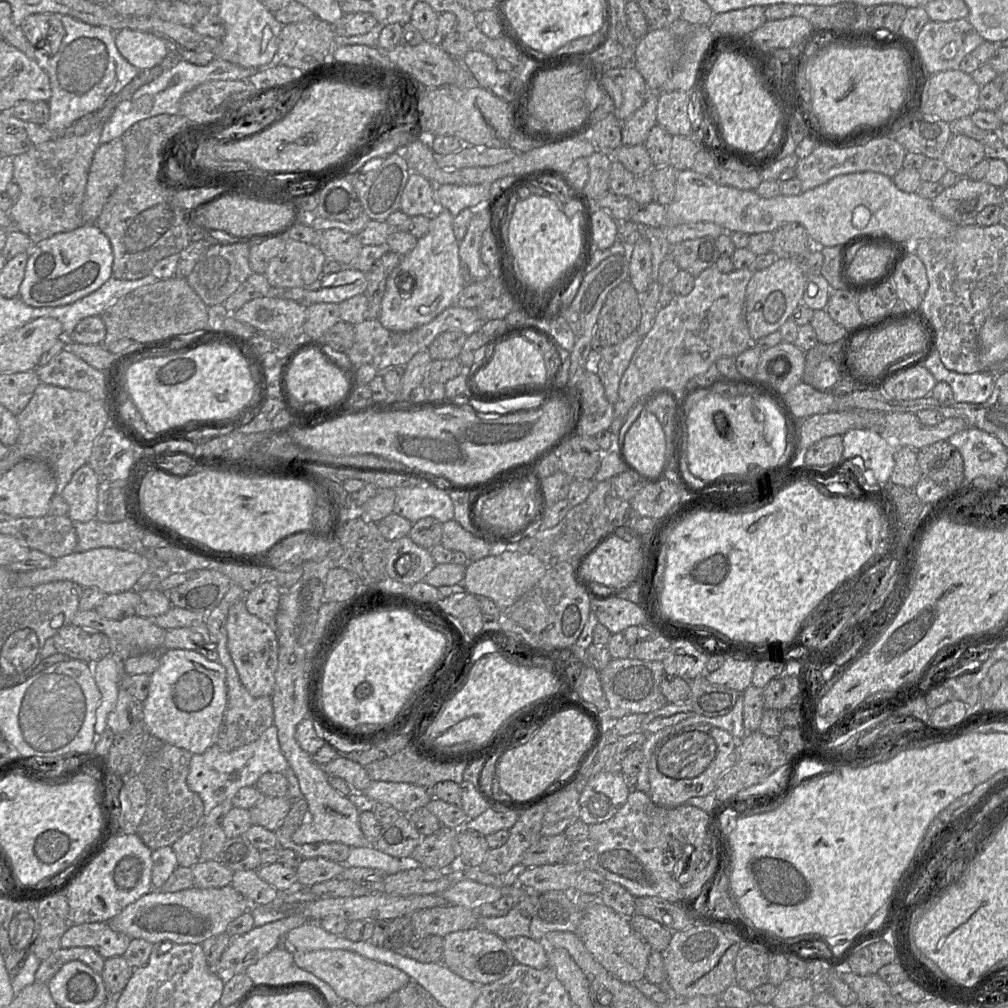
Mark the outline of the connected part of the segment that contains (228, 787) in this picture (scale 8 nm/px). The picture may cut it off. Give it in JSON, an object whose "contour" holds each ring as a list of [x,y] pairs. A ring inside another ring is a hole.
{"contour":[[[273,724],[257,740],[232,751],[224,751],[215,744],[202,754],[193,754],[187,784],[201,798],[204,816],[207,816],[214,807],[226,799],[231,799],[239,789],[255,786],[263,774],[285,773],[288,768],[289,764],[279,745],[277,728]],[[234,771],[239,772],[239,778],[236,781],[230,779],[230,774]]]}

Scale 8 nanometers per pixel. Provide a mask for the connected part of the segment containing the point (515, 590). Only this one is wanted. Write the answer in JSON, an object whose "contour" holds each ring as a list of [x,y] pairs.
{"contour":[[[504,551],[498,555],[489,555],[470,561],[466,566],[463,586],[466,592],[475,596],[488,597],[501,609],[505,609],[531,590],[545,575],[547,568],[547,565],[535,555]]]}

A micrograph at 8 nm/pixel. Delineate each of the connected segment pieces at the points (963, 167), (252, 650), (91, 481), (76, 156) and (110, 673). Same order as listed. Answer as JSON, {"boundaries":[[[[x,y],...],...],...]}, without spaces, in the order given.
{"boundaries":[[[[952,134],[941,155],[947,169],[960,176],[966,176],[985,157],[983,143],[963,134]]],[[[244,600],[235,602],[227,617],[227,647],[246,690],[254,697],[272,695],[278,666],[278,639],[273,625],[251,614]]],[[[88,464],[76,470],[61,495],[69,506],[67,515],[73,522],[87,522],[96,517],[98,479]]],[[[103,125],[80,136],[61,137],[40,143],[25,153],[12,157],[13,180],[20,188],[20,195],[7,212],[14,228],[28,235],[33,244],[55,234],[72,231],[83,225],[82,202],[93,155],[100,143]]],[[[108,655],[96,663],[95,681],[101,693],[101,702],[96,710],[96,722],[95,722],[95,733],[97,734],[98,737],[98,735],[101,735],[105,731],[105,729],[108,728],[107,725],[108,715],[115,708],[118,699],[118,692],[120,688],[120,672],[118,668],[118,659],[116,657]]]]}

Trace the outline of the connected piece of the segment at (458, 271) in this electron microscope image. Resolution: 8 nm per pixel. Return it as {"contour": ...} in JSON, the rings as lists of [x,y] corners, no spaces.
{"contour":[[[437,209],[431,215],[427,234],[418,239],[416,247],[403,256],[399,266],[388,276],[378,317],[384,328],[394,332],[408,332],[429,323],[454,305],[465,286],[465,280],[452,220],[453,216],[448,210]]]}

